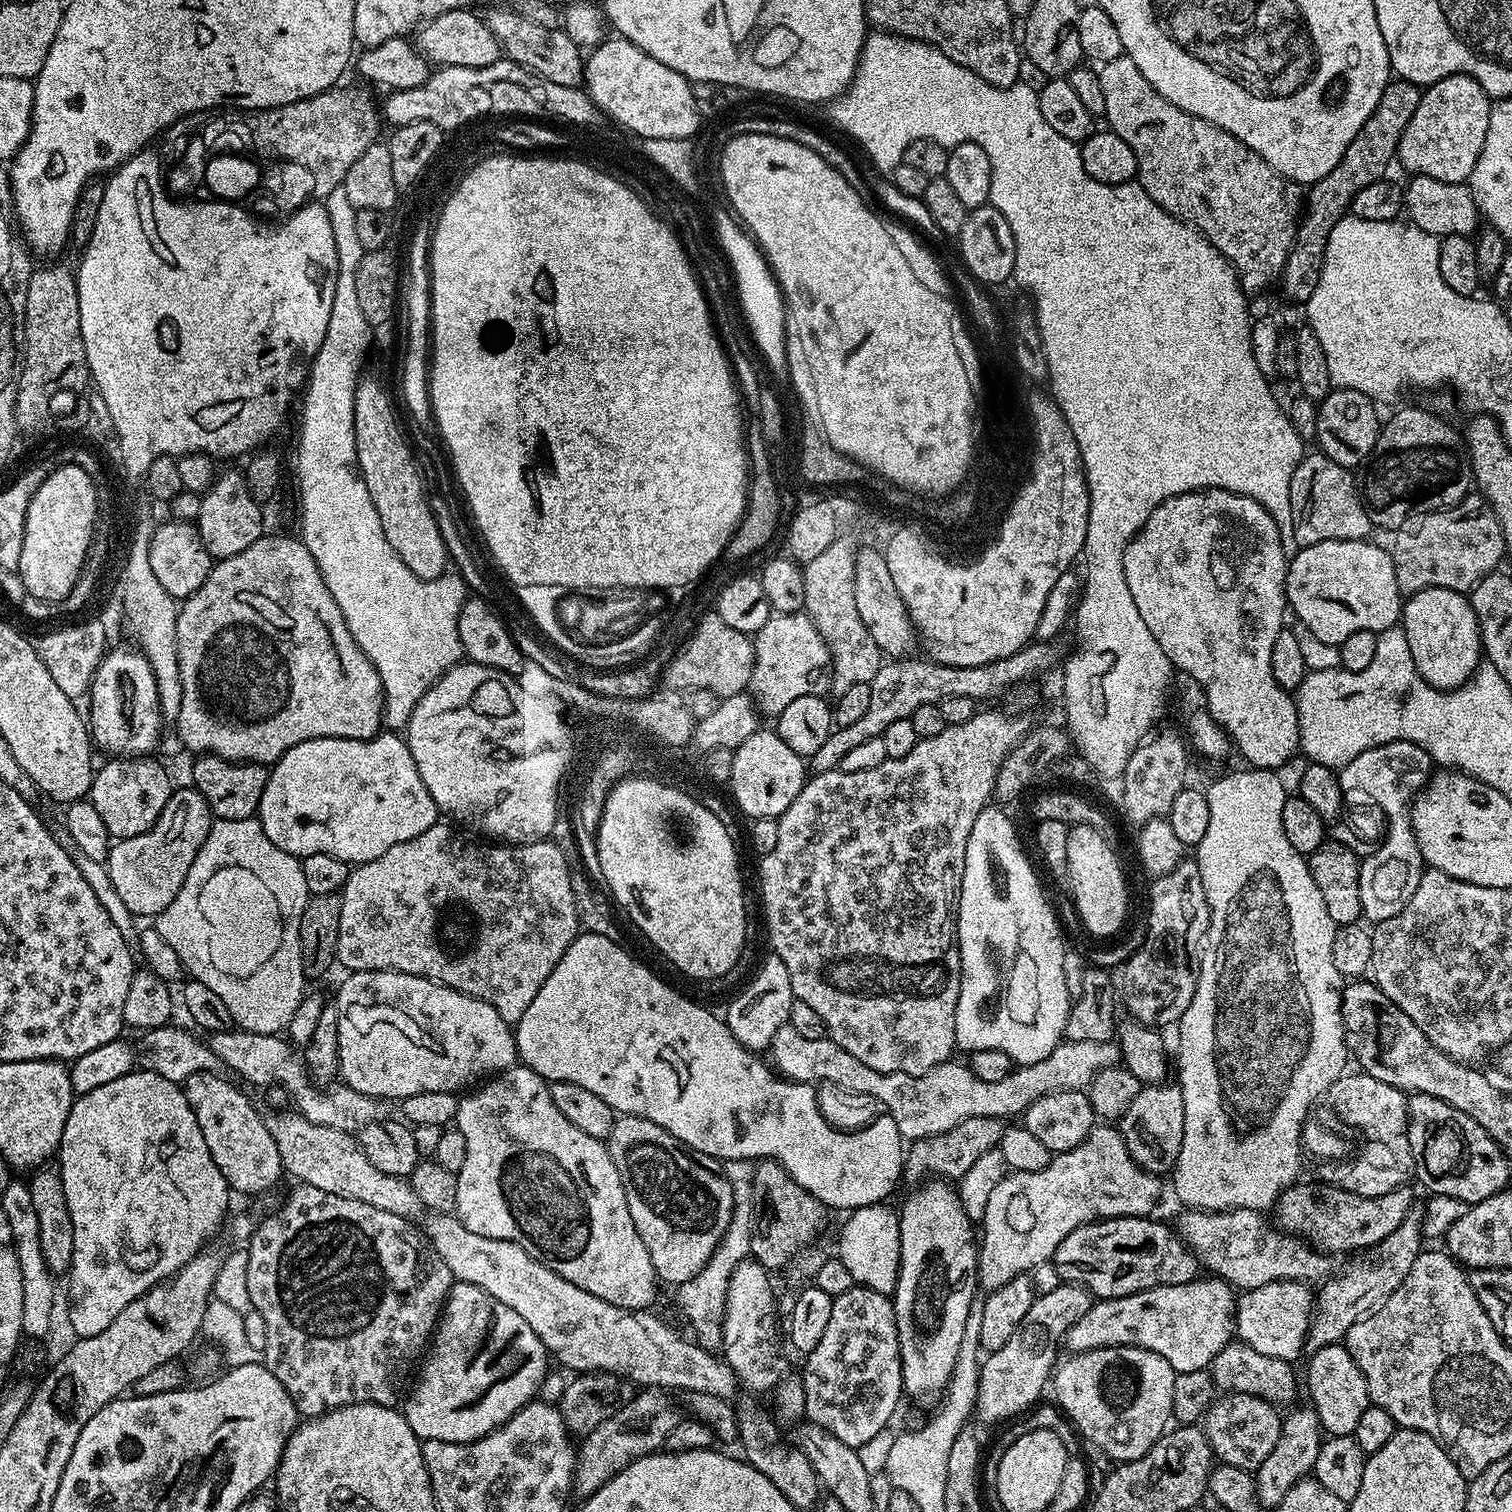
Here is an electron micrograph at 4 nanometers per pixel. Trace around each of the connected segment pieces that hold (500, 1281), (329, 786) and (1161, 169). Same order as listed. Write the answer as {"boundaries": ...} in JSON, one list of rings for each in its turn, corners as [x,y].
{"boundaries":[[[[432,1214],[429,1220],[422,1224],[422,1231],[428,1237],[437,1254],[450,1266],[453,1281],[478,1286],[486,1290],[502,1306],[510,1306],[514,1314],[522,1317],[522,1322],[538,1334],[544,1344],[544,1349],[560,1364],[573,1368],[573,1373],[582,1372],[612,1372],[618,1378],[623,1378],[633,1385],[644,1388],[689,1388],[689,1393],[714,1394],[726,1401],[733,1399],[732,1395],[738,1392],[736,1372],[723,1358],[717,1358],[713,1353],[701,1348],[691,1339],[683,1340],[664,1320],[659,1320],[652,1310],[637,1310],[614,1306],[578,1286],[574,1282],[566,1282],[554,1270],[542,1266],[522,1246],[514,1242],[506,1242],[498,1238],[486,1238],[482,1234],[474,1234],[474,1230],[466,1230],[466,1226],[454,1214]]],[[[381,734],[369,740],[347,740],[346,738],[314,738],[310,742],[298,742],[282,758],[271,765],[266,782],[266,790],[262,790],[262,802],[258,819],[266,838],[278,850],[286,850],[286,854],[297,858],[313,856],[314,854],[330,854],[334,858],[344,860],[350,866],[359,866],[370,862],[374,858],[382,858],[390,846],[398,846],[398,842],[410,842],[410,838],[418,838],[422,830],[430,830],[438,822],[438,809],[434,798],[430,798],[430,790],[426,790],[426,782],[422,782],[422,774],[418,774],[418,766],[414,766],[414,758],[408,749],[407,739],[396,734]]],[[[1119,56],[1110,62],[1099,65],[1098,71],[1102,82],[1102,94],[1106,97],[1106,110],[1103,119],[1108,120],[1107,127],[1116,132],[1118,138],[1122,138],[1122,142],[1126,142],[1130,146],[1130,150],[1134,150],[1138,182],[1146,190],[1146,194],[1150,194],[1150,198],[1154,198],[1154,202],[1158,202],[1158,206],[1162,206],[1162,210],[1166,210],[1171,216],[1177,216],[1184,223],[1197,228],[1232,263],[1240,278],[1240,286],[1245,293],[1260,292],[1267,284],[1272,284],[1275,280],[1277,283],[1281,279],[1292,245],[1296,242],[1298,217],[1302,212],[1301,185],[1293,184],[1284,176],[1278,175],[1263,158],[1254,154],[1254,150],[1250,150],[1241,140],[1234,138],[1234,134],[1230,134],[1226,130],[1206,122],[1206,118],[1198,118],[1186,110],[1174,106],[1166,98],[1162,98],[1162,94],[1158,94],[1158,90],[1154,90],[1154,86],[1150,86],[1150,82],[1146,82],[1146,78],[1142,78],[1142,70],[1138,70],[1138,66],[1134,66],[1134,62],[1129,56]]]]}

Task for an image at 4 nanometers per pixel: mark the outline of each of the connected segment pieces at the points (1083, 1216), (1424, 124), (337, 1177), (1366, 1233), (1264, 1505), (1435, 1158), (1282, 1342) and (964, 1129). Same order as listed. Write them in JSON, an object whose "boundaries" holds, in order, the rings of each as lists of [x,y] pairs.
{"boundaries":[[[[1116,1126],[1093,1128],[1081,1144],[1074,1146],[1074,1150],[1055,1153],[1052,1161],[1042,1166],[1042,1170],[1009,1171],[1002,1182],[994,1186],[982,1221],[984,1236],[982,1232],[978,1240],[979,1287],[985,1293],[993,1292],[998,1290],[998,1286],[1006,1286],[1006,1282],[1014,1277],[1031,1273],[1034,1266],[1049,1263],[1055,1257],[1062,1238],[1084,1224],[1109,1220],[1112,1216],[1147,1217],[1151,1213],[1148,1211],[1160,1200],[1160,1180],[1159,1175],[1145,1172],[1134,1162],[1134,1158],[1130,1158],[1126,1142]]],[[[1447,76],[1436,84],[1429,84],[1423,89],[1418,110],[1414,110],[1414,118],[1406,122],[1406,130],[1402,134],[1399,146],[1396,147],[1398,164],[1408,174],[1434,178],[1438,182],[1462,184],[1471,181],[1477,171],[1482,154],[1482,146],[1486,142],[1486,126],[1490,126],[1490,114],[1493,101],[1478,86],[1478,82],[1469,76]]],[[[283,1110],[269,1113],[265,1117],[265,1124],[274,1138],[275,1146],[278,1147],[281,1169],[296,1178],[301,1183],[317,1186],[327,1193],[342,1194],[344,1197],[352,1197],[355,1200],[366,1202],[382,1210],[390,1210],[405,1218],[415,1217],[414,1214],[421,1212],[422,1205],[416,1196],[412,1185],[407,1179],[399,1176],[386,1175],[376,1166],[371,1165],[370,1160],[362,1154],[359,1141],[349,1132],[328,1127],[325,1124],[310,1122],[304,1115],[295,1110]]],[[[1297,1182],[1284,1189],[1274,1205],[1275,1223],[1285,1234],[1299,1234],[1307,1243],[1325,1254],[1348,1252],[1360,1254],[1372,1248],[1382,1238],[1394,1234],[1398,1226],[1413,1211],[1411,1187],[1401,1186],[1381,1196],[1359,1196],[1336,1188],[1332,1184]]],[[[1310,1406],[1295,1408],[1291,1409],[1293,1412],[1289,1416],[1283,1417],[1280,1437],[1274,1450],[1270,1450],[1270,1454],[1266,1454],[1266,1462],[1262,1462],[1254,1470],[1256,1494],[1260,1507],[1264,1510],[1274,1510],[1282,1502],[1282,1498],[1290,1494],[1292,1487],[1312,1472],[1314,1462],[1318,1462],[1318,1450],[1322,1443],[1318,1414]]],[[[1418,1092],[1409,1095],[1407,1099],[1408,1137],[1415,1164],[1414,1176],[1415,1179],[1420,1179],[1422,1187],[1429,1188],[1427,1190],[1429,1193],[1438,1196],[1458,1198],[1470,1206],[1509,1187],[1510,1161],[1504,1157],[1504,1151],[1498,1146],[1498,1142],[1494,1142],[1494,1138],[1490,1138],[1490,1134],[1486,1134],[1486,1130],[1482,1130],[1482,1126],[1478,1126],[1478,1122],[1474,1122],[1474,1118],[1470,1114],[1466,1114],[1462,1110],[1454,1110],[1454,1106],[1450,1106],[1446,1102],[1442,1102],[1442,1098],[1434,1098],[1430,1094]]],[[[1279,1280],[1266,1286],[1249,1288],[1239,1293],[1234,1317],[1234,1332],[1239,1343],[1254,1346],[1270,1358],[1296,1362],[1306,1348],[1308,1321],[1312,1319],[1314,1292],[1307,1283],[1298,1280]]],[[[966,1118],[958,1122],[958,1126],[942,1134],[928,1136],[925,1140],[911,1141],[906,1148],[903,1179],[920,1182],[927,1177],[924,1175],[929,1172],[932,1175],[929,1177],[943,1178],[948,1182],[959,1182],[966,1174],[966,1170],[974,1166],[977,1158],[982,1158],[982,1154],[986,1154],[991,1148],[999,1145],[1005,1127],[1005,1121],[1001,1118]]]]}

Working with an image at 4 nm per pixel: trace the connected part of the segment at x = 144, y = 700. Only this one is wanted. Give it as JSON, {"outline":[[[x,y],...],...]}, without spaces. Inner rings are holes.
{"outline":[[[116,648],[105,651],[102,662],[92,679],[90,697],[92,705],[86,708],[86,723],[90,729],[93,745],[97,749],[105,748],[112,758],[129,756],[146,756],[157,751],[162,739],[160,724],[162,715],[160,708],[158,682],[155,680],[151,662],[139,650]],[[120,680],[128,687],[124,696],[124,704],[128,707],[128,728],[116,728],[116,687]]]}

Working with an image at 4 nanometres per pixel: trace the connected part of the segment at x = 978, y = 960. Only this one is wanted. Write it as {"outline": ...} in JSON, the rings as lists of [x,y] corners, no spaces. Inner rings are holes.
{"outline":[[[986,806],[974,818],[970,842],[966,842],[966,866],[956,901],[956,938],[960,951],[960,989],[954,1014],[957,1049],[1002,1050],[1010,1054],[1013,1065],[1042,1062],[1050,1050],[1064,1040],[1066,1018],[1073,996],[1067,992],[1063,956],[1066,951],[1060,937],[1056,912],[1016,837],[1012,820],[1000,808]]]}

